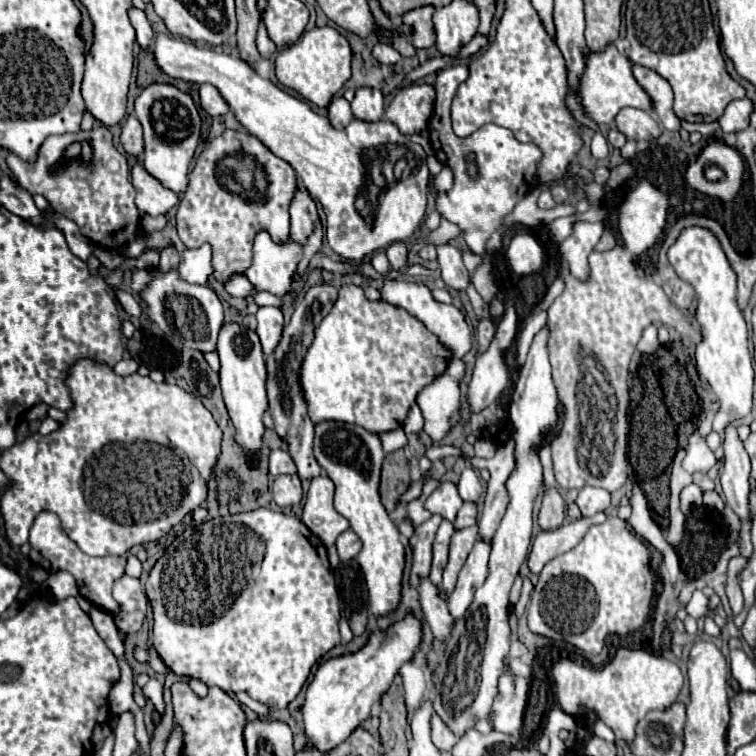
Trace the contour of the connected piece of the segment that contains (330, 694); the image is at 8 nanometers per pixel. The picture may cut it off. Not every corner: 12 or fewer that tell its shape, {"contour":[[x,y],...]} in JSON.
{"contour":[[410,612],[360,650],[320,662],[302,706],[328,750],[370,716],[422,622]]}

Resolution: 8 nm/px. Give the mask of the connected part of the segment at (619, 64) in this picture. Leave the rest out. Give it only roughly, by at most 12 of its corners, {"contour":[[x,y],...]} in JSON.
{"contour":[[614,46],[586,52],[580,96],[598,124],[624,106],[650,112],[630,60]]}

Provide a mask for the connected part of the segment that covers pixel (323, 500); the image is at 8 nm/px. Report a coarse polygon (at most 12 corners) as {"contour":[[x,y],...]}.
{"contour":[[316,476],[302,522],[326,548],[350,528],[332,504],[334,482]]}

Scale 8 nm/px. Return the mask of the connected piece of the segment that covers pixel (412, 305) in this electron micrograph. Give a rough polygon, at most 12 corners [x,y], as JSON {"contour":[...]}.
{"contour":[[384,250],[370,258],[385,274],[382,298],[406,308],[456,358],[472,350],[464,312],[434,300],[424,284],[389,279]]}

